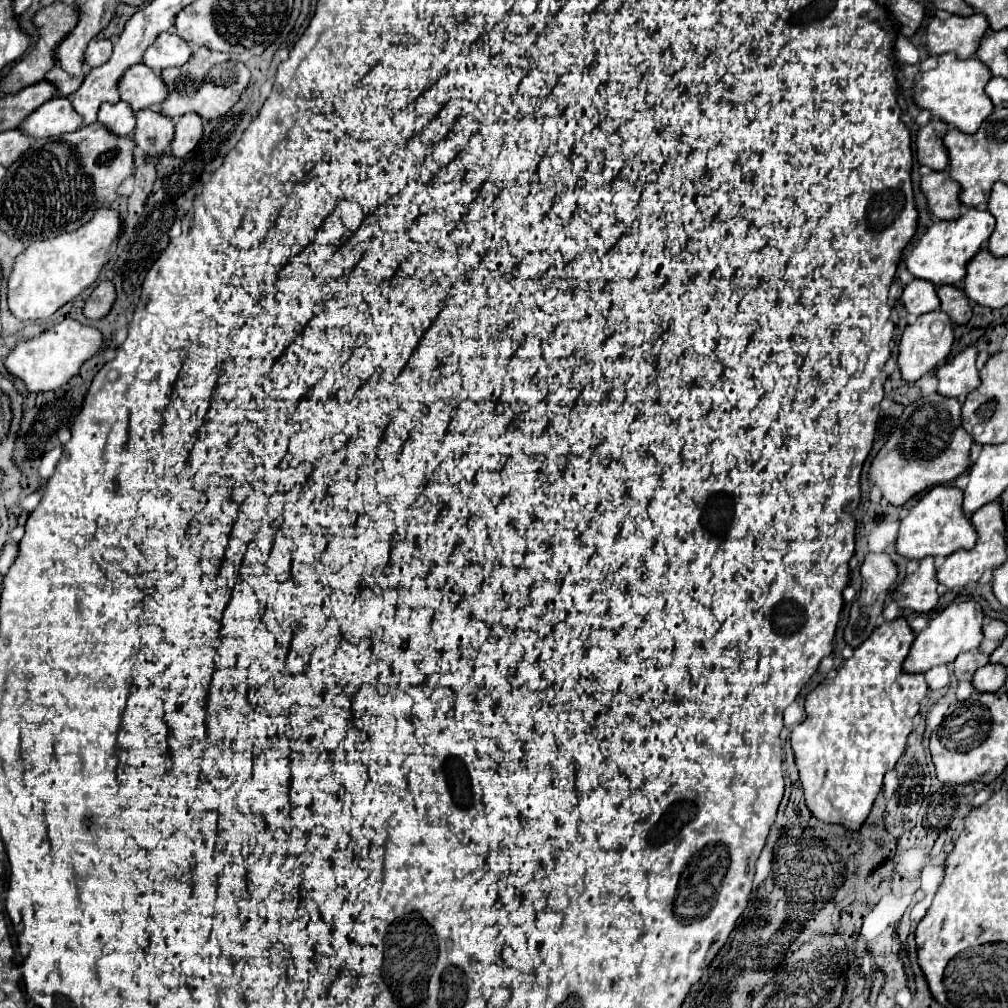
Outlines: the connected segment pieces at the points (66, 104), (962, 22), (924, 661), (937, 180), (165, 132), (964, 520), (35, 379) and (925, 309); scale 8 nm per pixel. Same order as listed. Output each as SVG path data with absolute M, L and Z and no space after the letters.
M54 97L38 107L22 125L20 131L26 135L40 139L40 137L54 137L62 133L70 133L80 129L84 119L72 111L72 103L68 97Z
M974 13L972 17L948 15L932 19L926 31L930 55L954 51L960 59L968 59L976 55L976 47L980 45L980 39L984 39L988 31L988 19L984 19L980 13Z
M974 599L962 601L962 603L952 603L940 615L936 615L924 631L920 631L916 635L916 639L914 639L912 647L910 647L910 653L908 653L908 657L904 661L904 671L908 671L908 673L924 673L930 667L952 663L964 651L978 649L982 639L984 639L982 621L984 621L984 611Z
M948 169L932 171L930 175L924 175L920 181L920 187L928 197L928 205L934 219L954 221L962 215L960 185L950 177Z
M140 109L136 111L136 145L150 157L160 157L166 153L174 139L174 121L158 111Z
M936 485L932 487L928 493L922 495L922 499L910 509L910 513L900 521L900 533L896 539L896 551L900 555L904 555L906 559L924 559L928 555L932 557L946 557L958 549L972 549L976 545L976 527L972 527L972 521L968 515L964 515L962 509L962 489L954 487L954 485Z
M64 319L52 329L46 329L40 337L24 345L16 345L6 357L4 365L12 375L22 377L26 381L28 391L36 391L36 393L54 391L62 387L64 383L68 383L72 377L76 377L80 367L102 349L102 343L104 343L104 337L96 327L82 325L76 319Z
M914 279L912 283L908 283L900 301L910 315L924 315L940 309L940 299L936 299L936 287L932 287L932 283L924 283L924 279Z

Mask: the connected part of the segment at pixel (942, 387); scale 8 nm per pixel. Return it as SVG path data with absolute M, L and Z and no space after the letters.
M968 345L964 351L954 355L950 361L938 367L938 393L944 397L964 399L970 391L980 385L980 373L976 367L978 349Z

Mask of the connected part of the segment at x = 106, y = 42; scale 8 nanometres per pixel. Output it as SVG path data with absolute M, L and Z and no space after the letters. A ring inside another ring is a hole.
M92 39L86 53L84 53L84 59L90 67L100 67L108 55L112 53L112 39Z

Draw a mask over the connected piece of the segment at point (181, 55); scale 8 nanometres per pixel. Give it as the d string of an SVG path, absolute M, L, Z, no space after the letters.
M162 33L152 47L144 53L144 63L152 69L166 69L166 67L180 67L184 65L194 53L194 47L180 39L176 33Z

